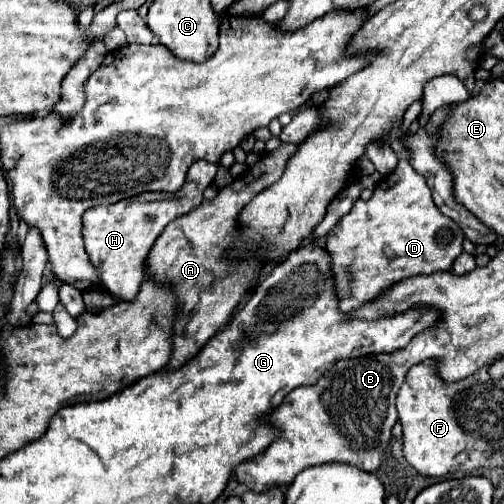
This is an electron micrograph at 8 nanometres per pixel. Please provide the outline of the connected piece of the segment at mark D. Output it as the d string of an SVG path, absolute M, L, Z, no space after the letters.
M399 161L397 169L383 177L383 187L375 187L369 201L357 199L353 209L341 217L341 221L327 233L325 251L331 257L331 271L335 277L335 289L339 297L339 309L343 313L349 313L363 305L365 301L375 299L383 289L391 287L393 283L415 277L415 275L429 275L435 271L449 271L453 261L463 253L463 233L455 221L439 213L431 199L431 189L425 183L425 177L419 175L409 161Z

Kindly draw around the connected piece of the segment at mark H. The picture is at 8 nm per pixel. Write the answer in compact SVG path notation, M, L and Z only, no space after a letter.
M195 161L195 165L191 165L189 173L187 173L185 185L177 191L177 193L168 192L145 192L134 196L133 198L121 200L110 205L96 205L87 209L83 213L83 241L85 241L85 251L91 259L91 263L97 267L99 271L99 285L105 287L109 291L109 295L121 299L121 301L131 301L135 299L139 285L145 279L145 265L143 259L147 257L149 249L153 247L153 243L157 241L157 237L163 233L163 229L181 215L187 215L189 211L193 211L195 207L201 205L203 201L203 191L207 185L213 183L217 173L217 165L209 163L209 161Z

